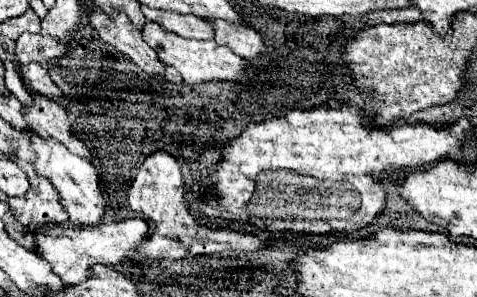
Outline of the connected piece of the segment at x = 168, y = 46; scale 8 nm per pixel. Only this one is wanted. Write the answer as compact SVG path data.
M147 22L143 28L143 40L157 52L159 60L165 62L167 66L173 66L187 84L203 84L203 82L213 82L213 80L223 80L231 82L239 76L239 72L245 72L249 68L247 60L233 54L229 48L219 46L215 40L187 40L179 38L173 32L167 32L155 22Z

